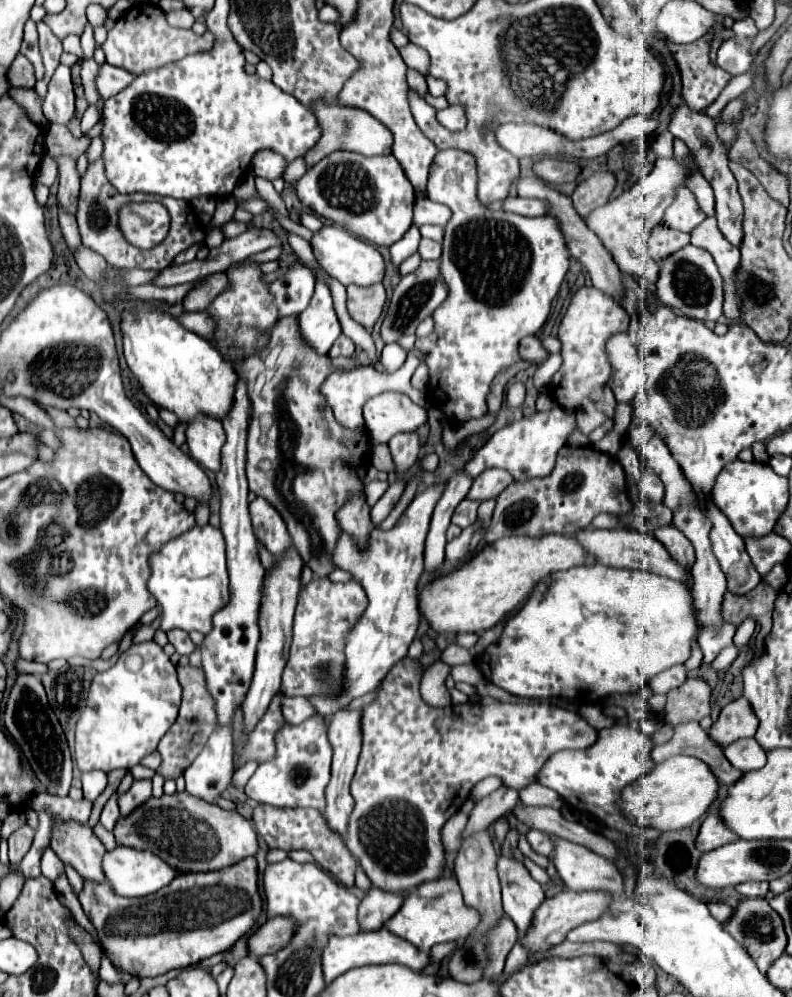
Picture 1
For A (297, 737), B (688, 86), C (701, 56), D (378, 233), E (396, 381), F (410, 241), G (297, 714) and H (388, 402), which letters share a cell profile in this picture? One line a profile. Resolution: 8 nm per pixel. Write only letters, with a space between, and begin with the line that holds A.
A
B C
D
E
F
G
H

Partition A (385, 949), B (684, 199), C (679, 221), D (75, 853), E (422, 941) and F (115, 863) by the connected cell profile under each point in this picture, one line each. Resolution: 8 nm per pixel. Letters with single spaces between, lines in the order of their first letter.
A
B C
D
E
F

